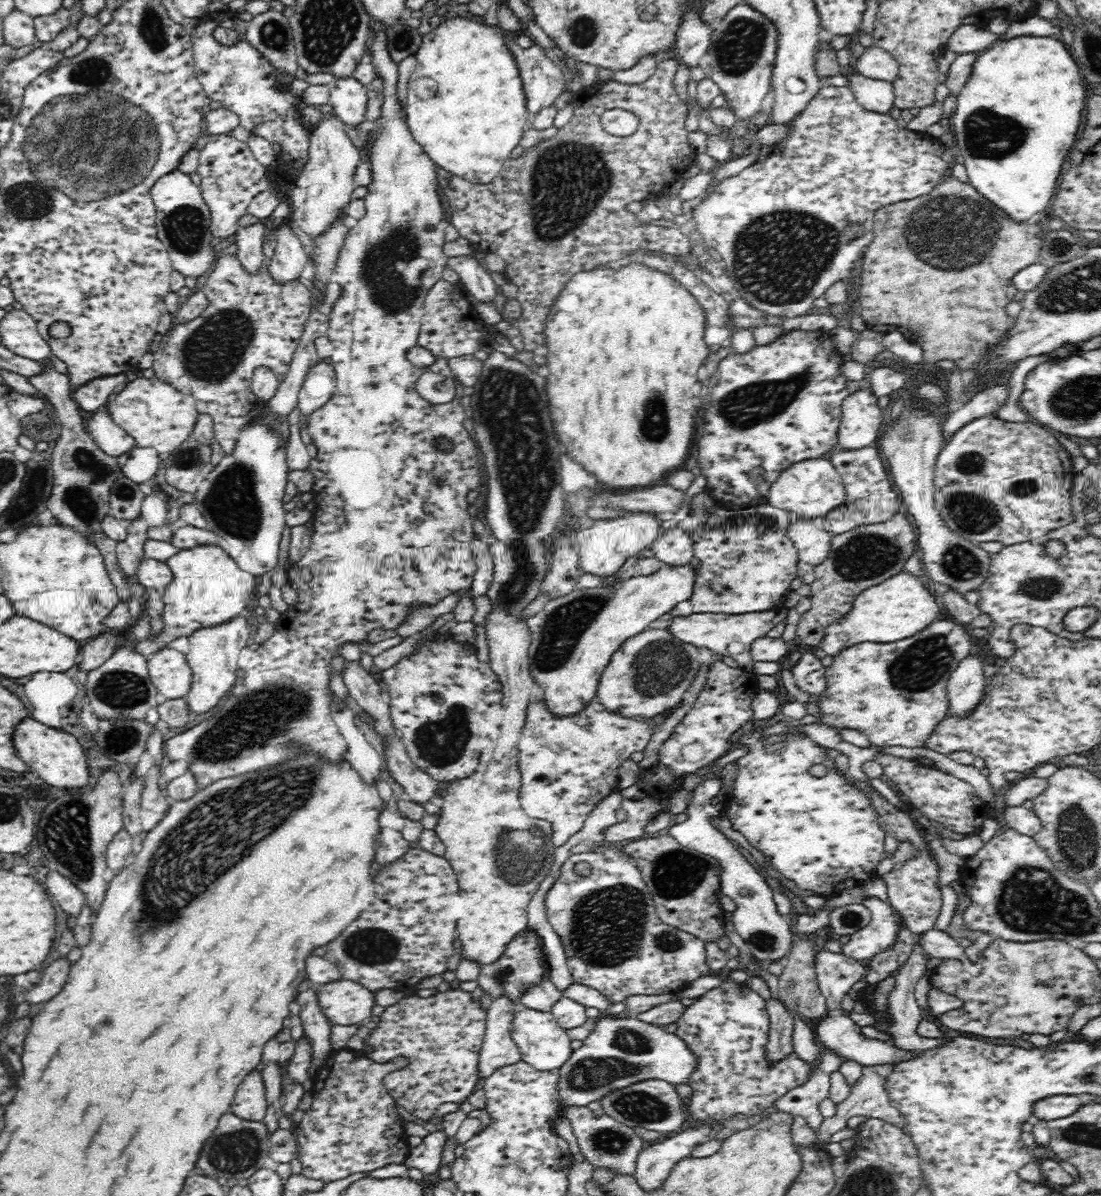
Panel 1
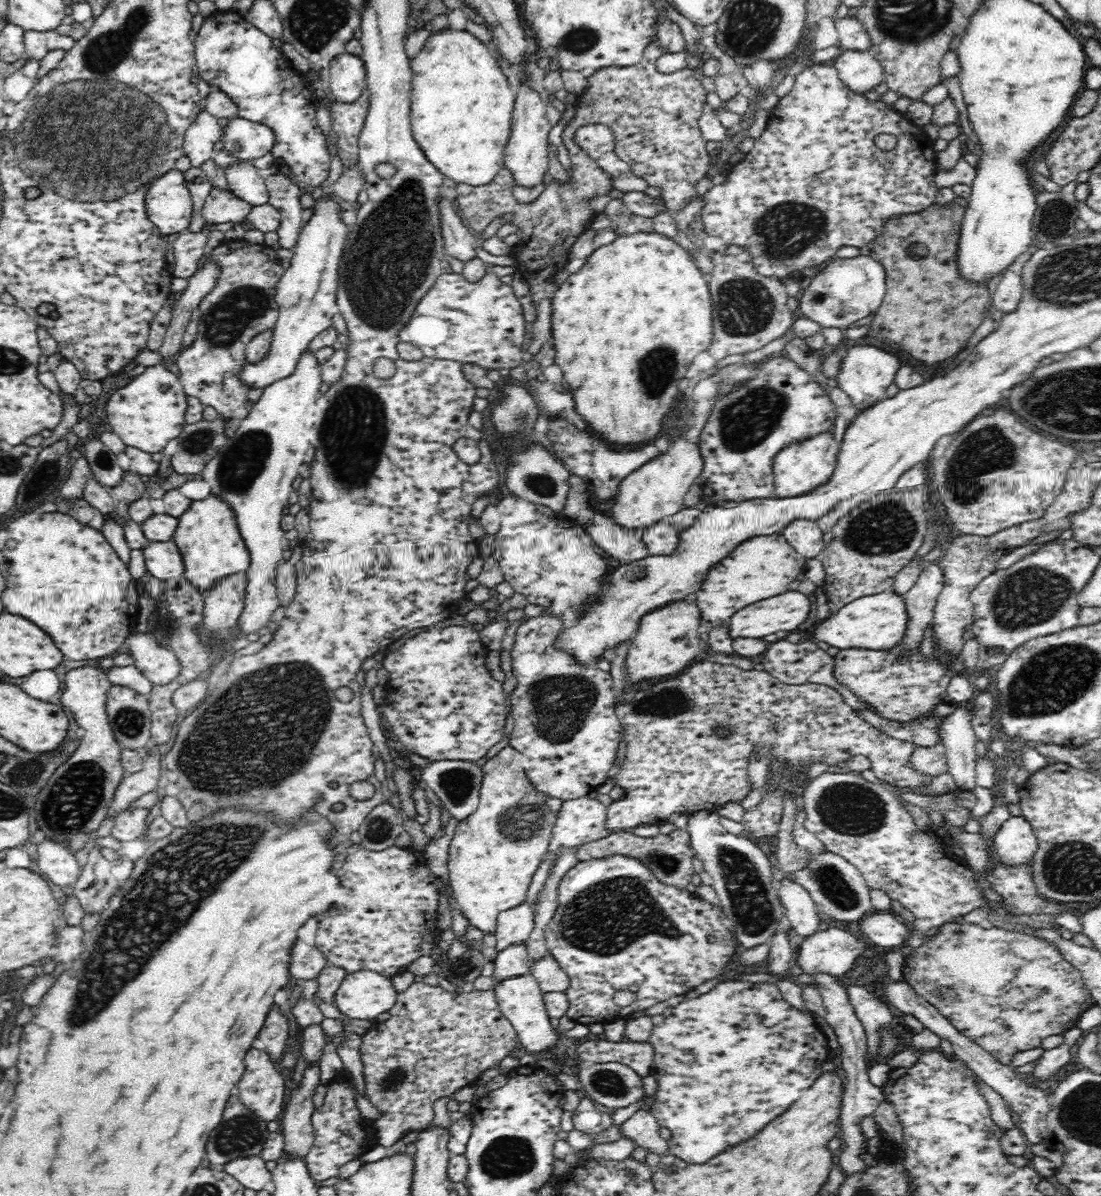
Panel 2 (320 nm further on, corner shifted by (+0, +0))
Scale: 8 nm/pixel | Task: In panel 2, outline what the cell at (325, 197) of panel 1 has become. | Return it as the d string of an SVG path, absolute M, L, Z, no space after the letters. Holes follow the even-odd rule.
M329 197L325 199L313 206L314 216L302 228L295 252L286 256L287 269L276 287L279 317L273 329L270 349L254 362L244 360L244 364L236 370L236 377L248 390L264 390L273 382L290 376L296 370L300 354L309 349L318 334L332 325L332 317L339 312L336 302L338 272L350 228L336 214L338 205Z

